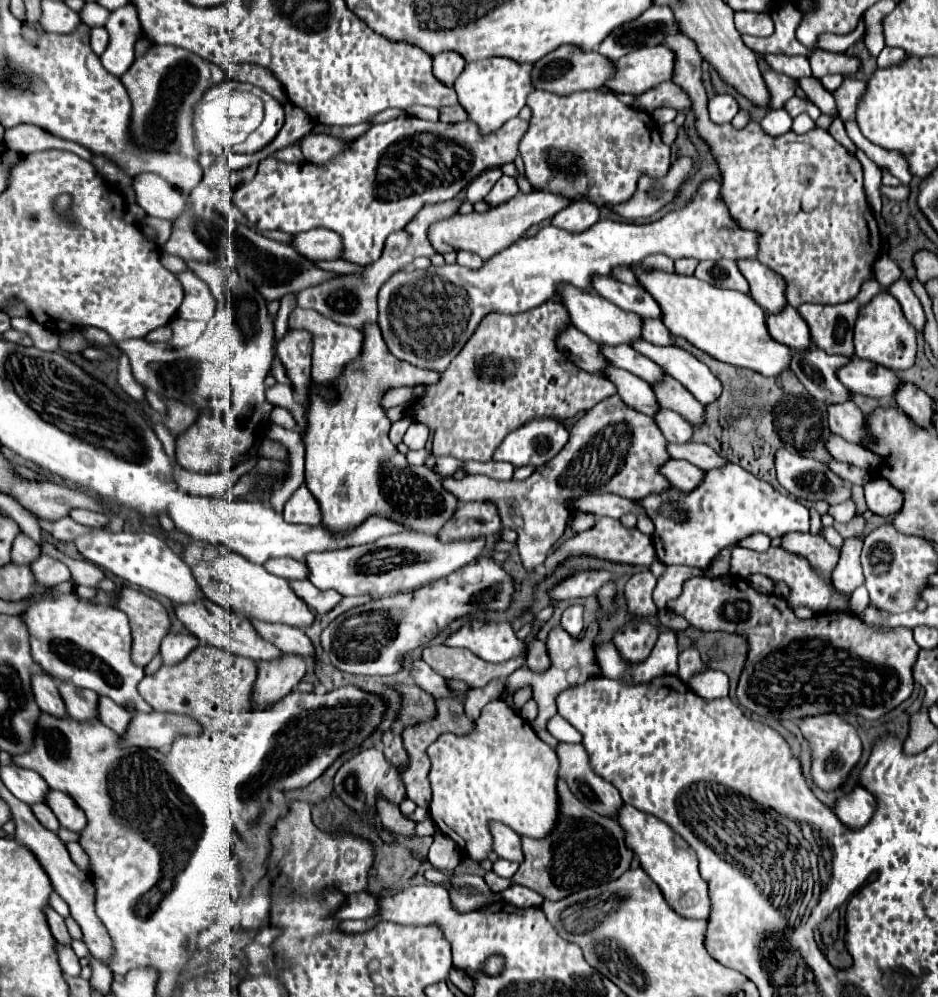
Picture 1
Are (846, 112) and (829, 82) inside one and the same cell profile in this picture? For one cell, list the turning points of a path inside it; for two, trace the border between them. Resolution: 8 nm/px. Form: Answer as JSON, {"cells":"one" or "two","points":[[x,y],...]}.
{"cells":"two","points":[[833,94],[835,93],[835,91],[837,91],[837,89],[839,89],[839,87],[841,87],[845,79],[845,76]]}

